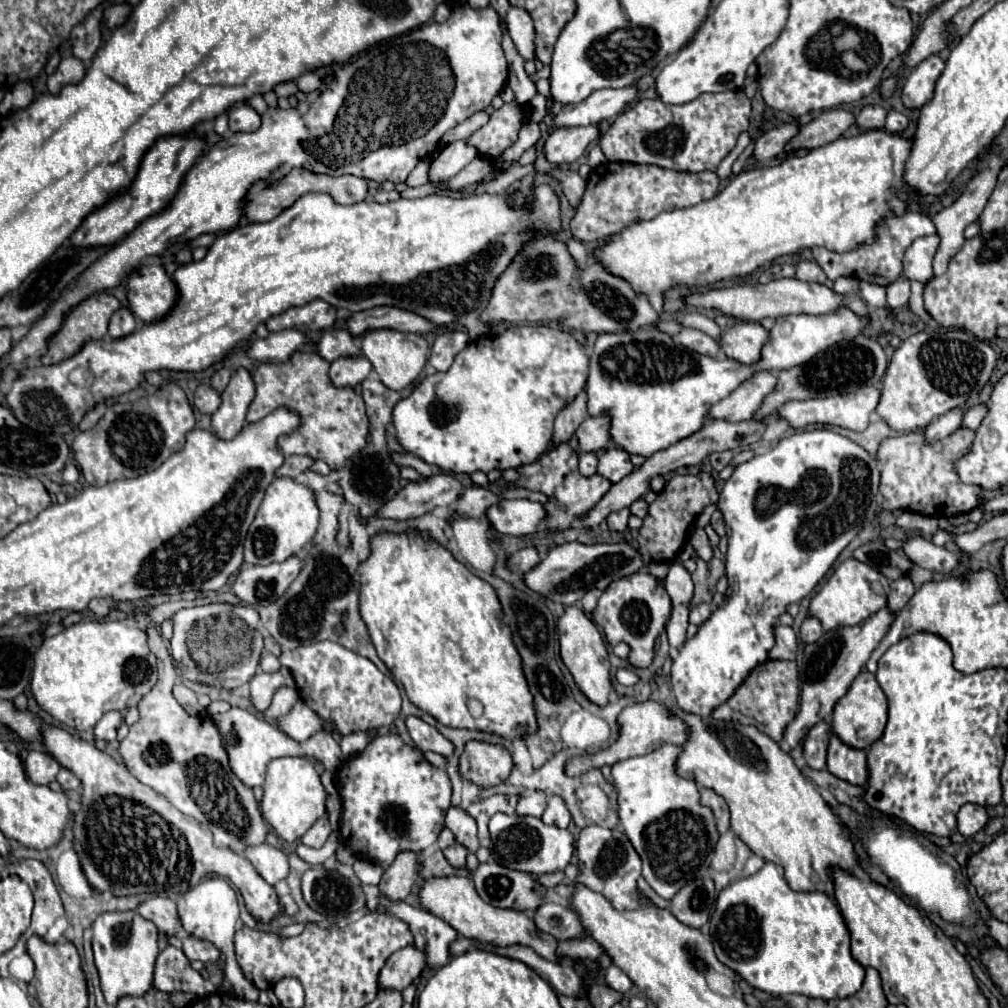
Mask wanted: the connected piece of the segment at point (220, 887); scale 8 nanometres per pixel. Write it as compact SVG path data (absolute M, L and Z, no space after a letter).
M213 877L213 879L205 879L201 881L197 887L189 889L187 893L177 897L177 913L179 913L179 921L181 927L199 939L207 939L213 941L223 953L225 953L225 977L229 979L229 983L233 985L233 991L237 997L245 997L249 1001L257 1001L259 997L259 989L243 975L237 959L235 959L235 947L233 947L233 937L237 933L237 919L239 919L239 905L237 905L237 897L235 891L229 887L229 883L225 879Z

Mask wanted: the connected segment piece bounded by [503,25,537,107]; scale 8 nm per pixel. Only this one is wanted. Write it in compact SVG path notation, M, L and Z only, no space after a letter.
M503 25L503 49L505 49L505 57L507 57L507 63L509 63L509 79L507 79L507 85L513 89L513 101L523 107L531 101L531 97L537 93L535 89L535 83L527 77L525 69L523 69L523 59L521 55L513 49L513 41L511 37L507 35L505 31L505 25Z

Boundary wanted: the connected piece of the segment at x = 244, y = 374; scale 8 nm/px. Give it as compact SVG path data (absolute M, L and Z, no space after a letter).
M239 369L233 377L227 389L221 395L221 407L211 415L211 427L213 433L229 441L241 433L241 429L247 425L245 415L255 397L255 385L249 375L249 371Z

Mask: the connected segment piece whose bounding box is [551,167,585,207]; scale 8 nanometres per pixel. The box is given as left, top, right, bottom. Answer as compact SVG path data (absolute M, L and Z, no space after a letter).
M555 167L551 171L551 177L561 183L561 189L565 193L567 201L571 203L571 207L577 207L581 197L583 197L583 193L585 193L585 179L577 171L559 169L559 167Z

